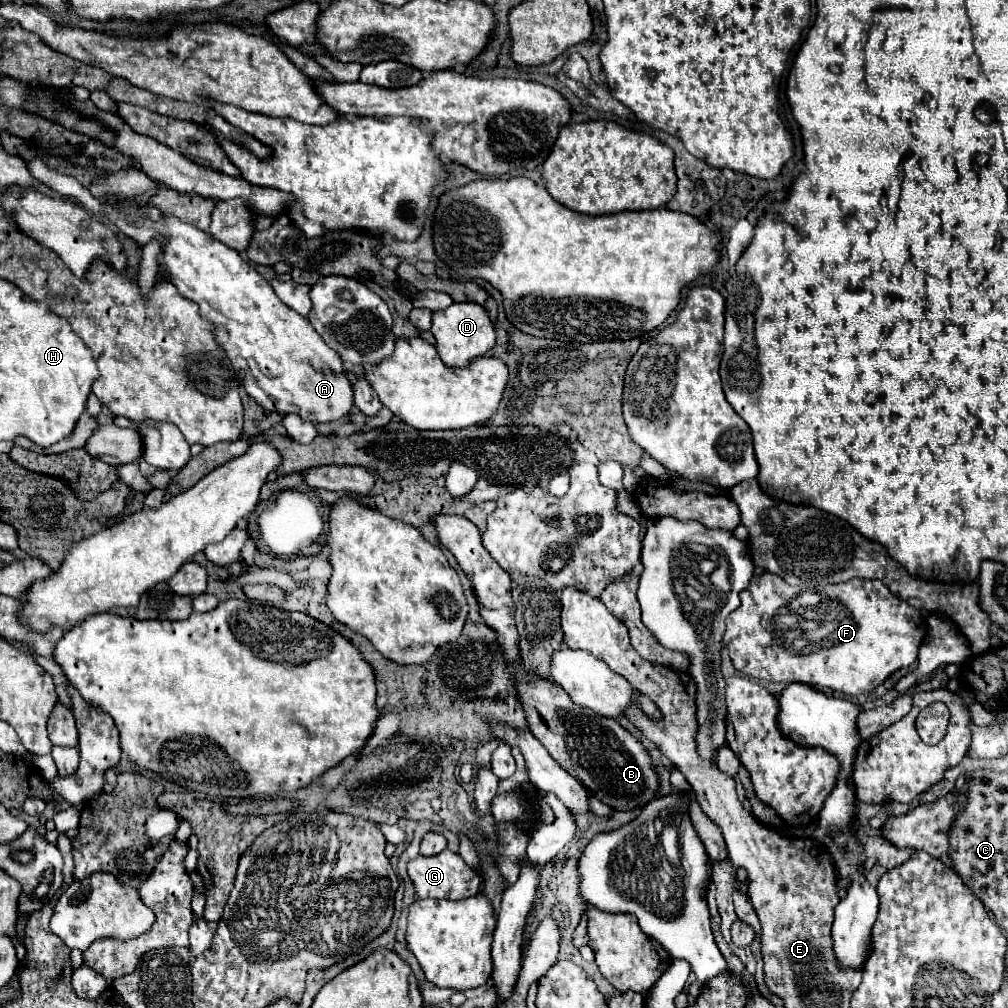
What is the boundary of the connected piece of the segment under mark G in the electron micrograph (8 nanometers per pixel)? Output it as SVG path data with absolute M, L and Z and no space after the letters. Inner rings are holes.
M444 850L436 856L418 856L408 862L408 876L414 884L418 898L446 898L460 900L460 896L474 896L480 892L482 876L470 868L460 854Z

